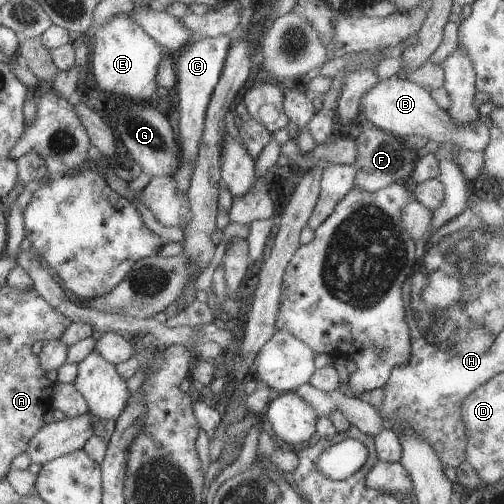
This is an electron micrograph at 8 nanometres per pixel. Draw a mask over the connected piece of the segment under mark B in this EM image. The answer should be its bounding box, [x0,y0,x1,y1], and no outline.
[359,78,490,152]

